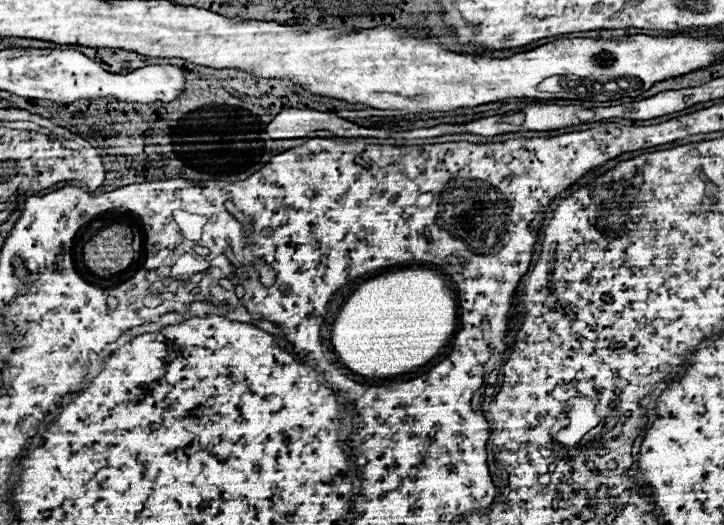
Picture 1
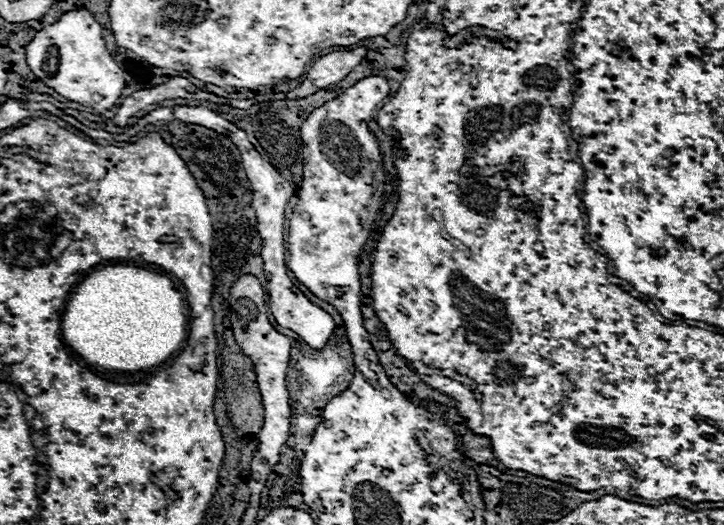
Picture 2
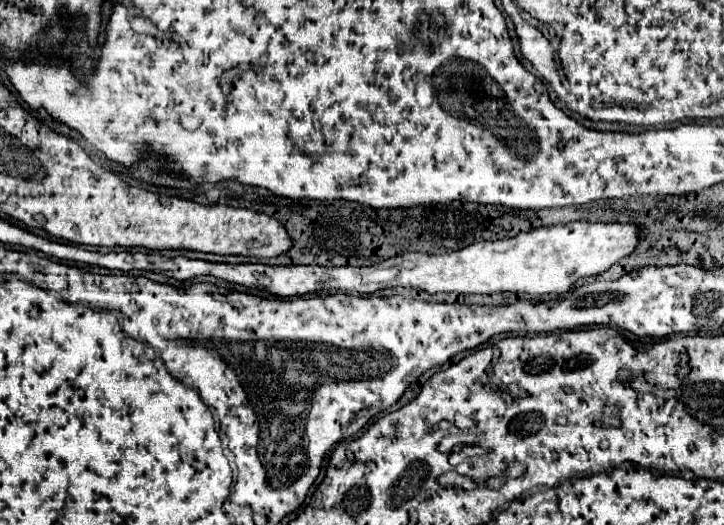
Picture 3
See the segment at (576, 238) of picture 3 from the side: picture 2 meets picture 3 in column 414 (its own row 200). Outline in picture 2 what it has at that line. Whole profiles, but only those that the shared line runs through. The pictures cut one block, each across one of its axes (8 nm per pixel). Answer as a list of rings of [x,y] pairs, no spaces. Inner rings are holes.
[[[174,106],[174,108],[156,108],[154,112],[146,114],[138,124],[136,124],[136,132],[140,132],[146,124],[152,124],[156,120],[182,120],[182,122],[192,122],[192,124],[202,124],[206,128],[214,128],[216,132],[228,136],[240,150],[242,154],[242,164],[246,170],[246,176],[252,184],[254,190],[254,200],[252,200],[252,208],[256,212],[256,220],[258,220],[258,234],[262,238],[262,260],[264,260],[264,272],[268,276],[266,280],[266,292],[270,294],[270,310],[276,318],[276,322],[284,328],[294,330],[296,334],[300,334],[304,338],[304,342],[312,348],[324,348],[328,342],[328,336],[334,332],[334,320],[332,316],[318,308],[316,304],[312,304],[302,292],[294,292],[292,290],[292,280],[288,276],[288,268],[286,268],[286,258],[284,258],[284,208],[292,196],[292,186],[282,178],[282,174],[270,166],[266,160],[262,160],[262,156],[256,152],[256,148],[248,142],[246,132],[240,130],[238,126],[234,126],[232,122],[224,120],[222,116],[218,116],[216,112],[212,112],[210,108],[204,106]]]

